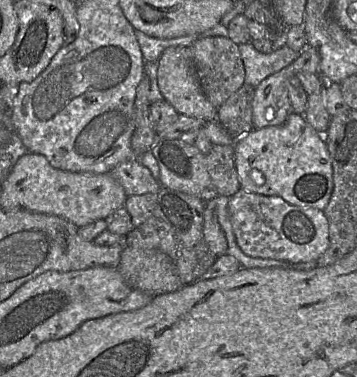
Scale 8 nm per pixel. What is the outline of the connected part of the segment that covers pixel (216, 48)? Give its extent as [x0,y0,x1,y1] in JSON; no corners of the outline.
[190,36,245,108]

